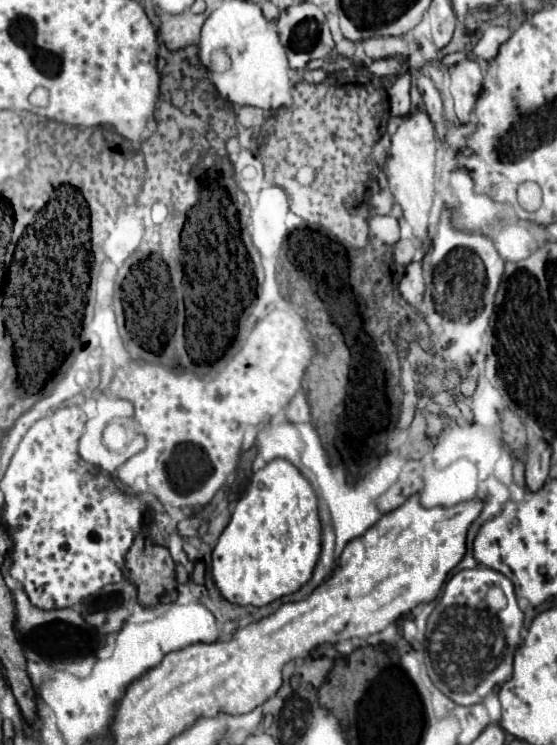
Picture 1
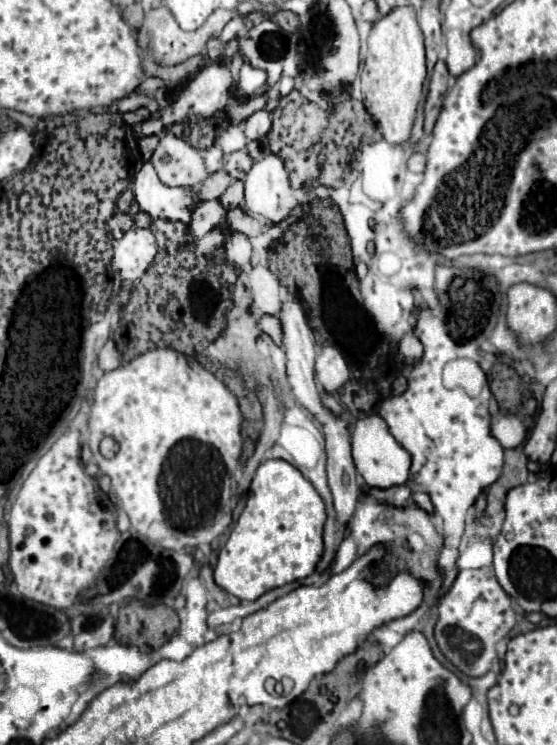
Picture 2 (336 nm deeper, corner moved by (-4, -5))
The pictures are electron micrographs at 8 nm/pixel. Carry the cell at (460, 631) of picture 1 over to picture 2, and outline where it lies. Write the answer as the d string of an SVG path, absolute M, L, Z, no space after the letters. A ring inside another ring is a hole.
M461 570L449 592L439 600L437 610L439 622L435 626L435 638L443 654L467 676L483 676L489 672L497 656L497 642L515 624L511 598L493 578L491 570Z

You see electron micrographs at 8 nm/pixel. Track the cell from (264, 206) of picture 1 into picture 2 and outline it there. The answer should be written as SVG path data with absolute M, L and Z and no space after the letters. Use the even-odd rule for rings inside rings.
M267 154L251 166L245 176L247 212L257 212L273 222L281 222L299 206L289 184L289 174L277 154Z

